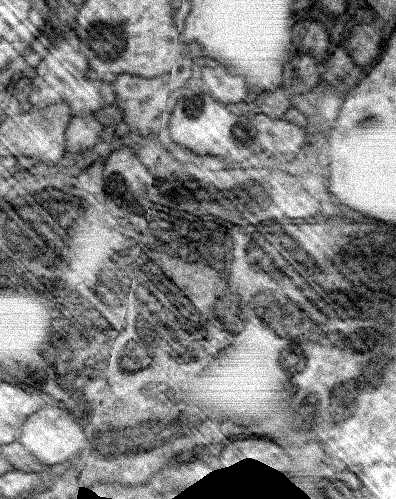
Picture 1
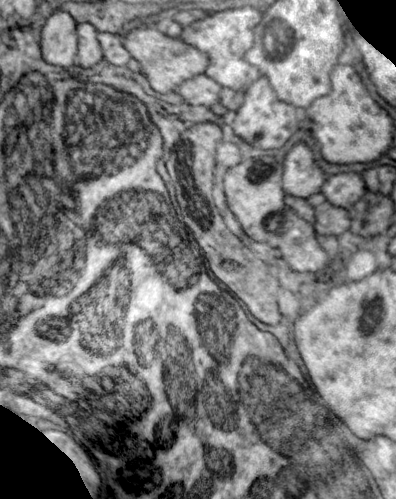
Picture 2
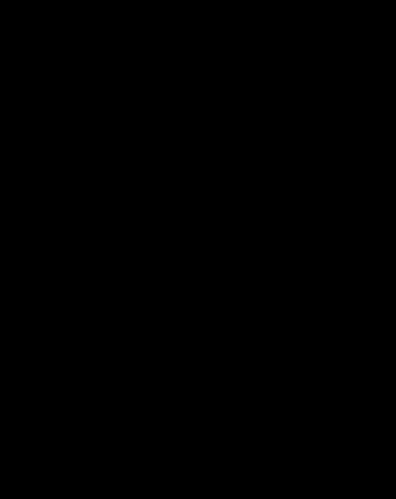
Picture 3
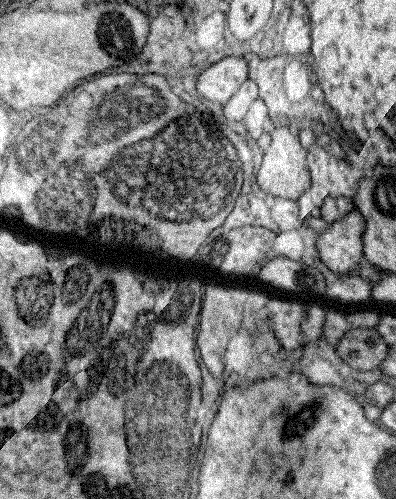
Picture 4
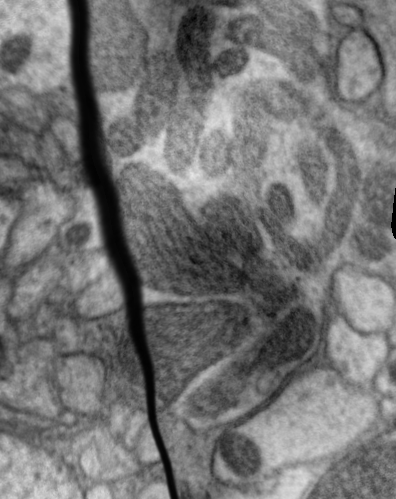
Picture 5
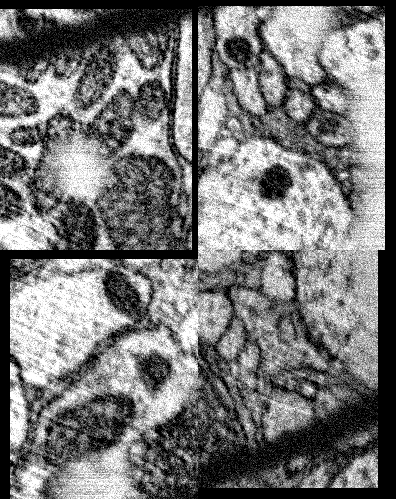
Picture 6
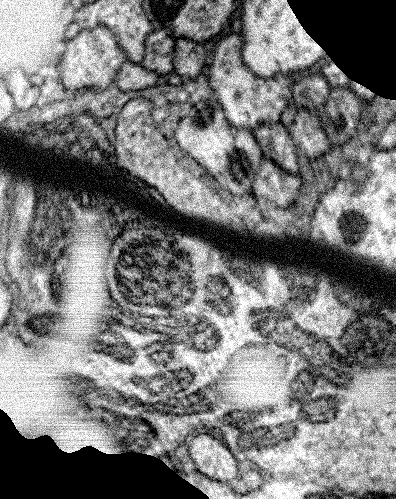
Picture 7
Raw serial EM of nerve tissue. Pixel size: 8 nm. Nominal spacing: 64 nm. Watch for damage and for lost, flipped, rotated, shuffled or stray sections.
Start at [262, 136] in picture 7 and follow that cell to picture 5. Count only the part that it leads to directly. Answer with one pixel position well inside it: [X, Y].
[58, 170]

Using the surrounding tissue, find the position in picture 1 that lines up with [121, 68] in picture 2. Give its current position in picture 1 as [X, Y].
[15, 167]

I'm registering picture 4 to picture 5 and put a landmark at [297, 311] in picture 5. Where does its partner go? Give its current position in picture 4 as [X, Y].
[36, 170]

